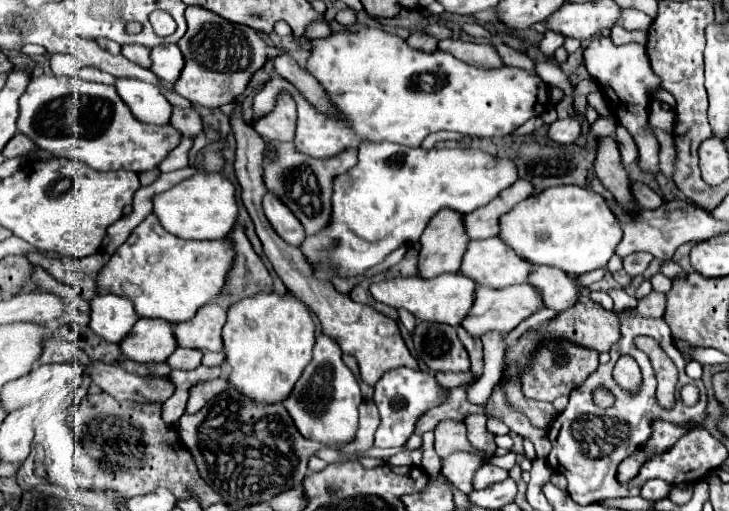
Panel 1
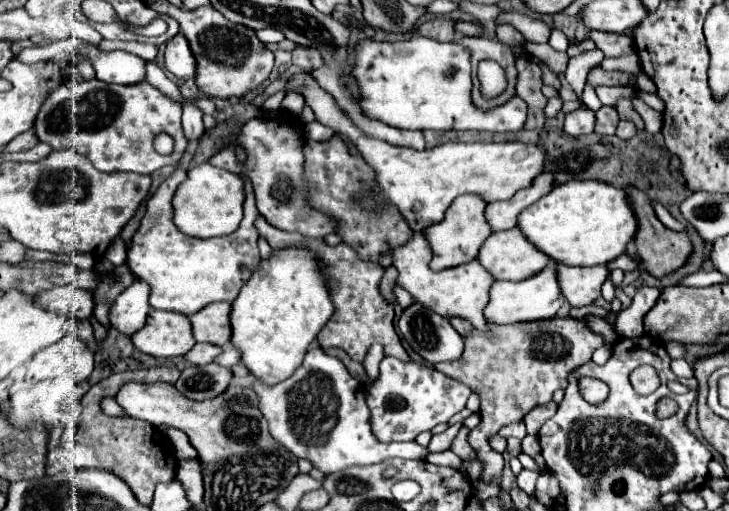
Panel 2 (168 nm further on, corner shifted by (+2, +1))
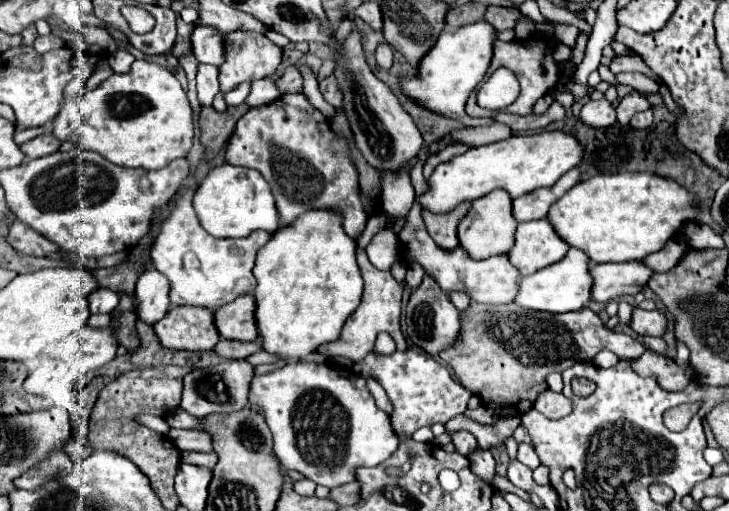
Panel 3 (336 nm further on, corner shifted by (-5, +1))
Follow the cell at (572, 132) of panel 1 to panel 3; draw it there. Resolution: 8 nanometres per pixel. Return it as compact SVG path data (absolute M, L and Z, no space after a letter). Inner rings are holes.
M607 99L587 101L581 109L579 119L591 129L607 129L615 123L615 109Z

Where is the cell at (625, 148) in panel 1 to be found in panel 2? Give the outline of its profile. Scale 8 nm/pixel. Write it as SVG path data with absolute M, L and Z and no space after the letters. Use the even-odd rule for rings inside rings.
M620 121L620 125L618 125L618 131L616 131L616 135L620 137L620 139L632 139L634 135L636 135L636 125L632 123L632 121Z

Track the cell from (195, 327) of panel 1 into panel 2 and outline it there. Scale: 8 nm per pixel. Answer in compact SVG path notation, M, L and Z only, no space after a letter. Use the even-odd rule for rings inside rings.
M222 301L222 303L212 303L198 311L196 315L190 317L192 321L192 331L196 341L212 343L212 345L228 345L232 327L230 327L230 309L232 305Z

